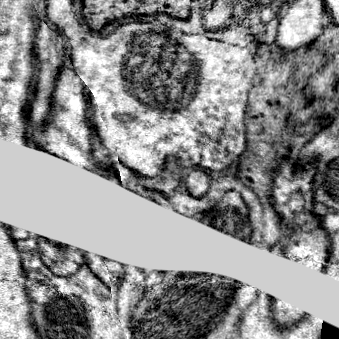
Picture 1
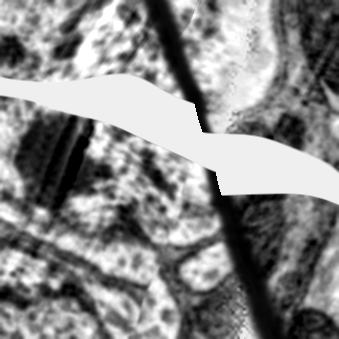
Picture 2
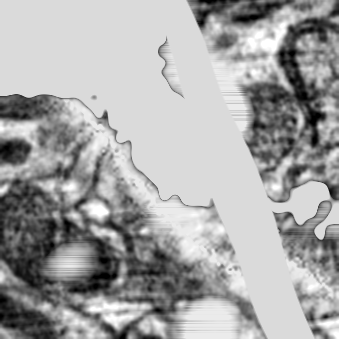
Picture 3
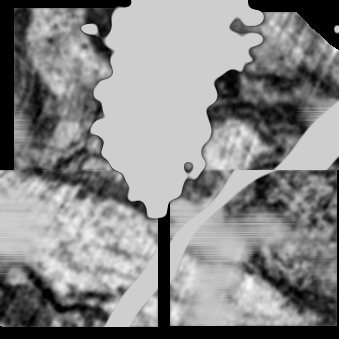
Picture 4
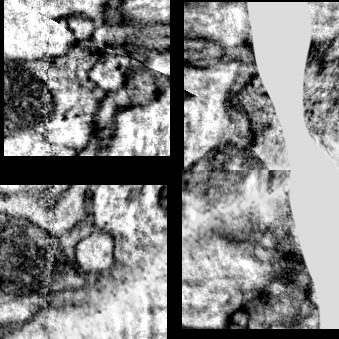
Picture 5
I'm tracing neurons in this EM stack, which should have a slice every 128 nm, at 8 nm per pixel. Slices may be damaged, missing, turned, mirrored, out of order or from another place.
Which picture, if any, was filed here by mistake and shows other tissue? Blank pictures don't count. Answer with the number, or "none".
2

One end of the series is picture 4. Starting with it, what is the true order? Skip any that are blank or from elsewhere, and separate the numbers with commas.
4, 5, 1, 3

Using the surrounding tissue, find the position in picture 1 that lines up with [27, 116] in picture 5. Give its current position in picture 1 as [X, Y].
[91, 321]

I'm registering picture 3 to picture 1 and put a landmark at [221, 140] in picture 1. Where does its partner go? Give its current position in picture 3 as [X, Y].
[156, 240]

